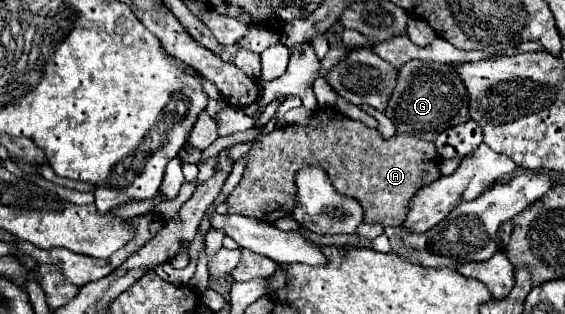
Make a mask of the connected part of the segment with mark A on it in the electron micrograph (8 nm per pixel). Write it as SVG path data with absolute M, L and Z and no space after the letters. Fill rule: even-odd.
M316 108L312 120L306 126L300 124L288 124L282 128L272 130L270 134L258 138L254 146L242 156L246 158L244 174L234 192L226 198L228 214L242 214L250 218L258 218L262 222L274 224L278 218L290 216L296 208L296 172L304 166L320 166L328 174L332 186L336 192L354 198L360 202L364 210L364 222L380 224L380 226L402 226L404 220L404 208L420 190L422 186L432 184L442 176L440 162L442 158L436 152L436 146L432 142L420 140L416 136L404 136L396 134L390 140L382 140L380 134L374 128L368 128L366 124L352 120L348 116L342 116L336 108Z

